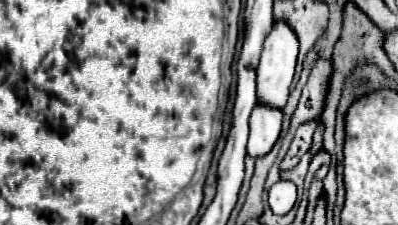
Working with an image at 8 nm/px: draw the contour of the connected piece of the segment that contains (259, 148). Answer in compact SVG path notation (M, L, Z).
M256 106L250 116L250 138L248 138L248 156L262 158L266 156L280 136L282 112L278 108Z

